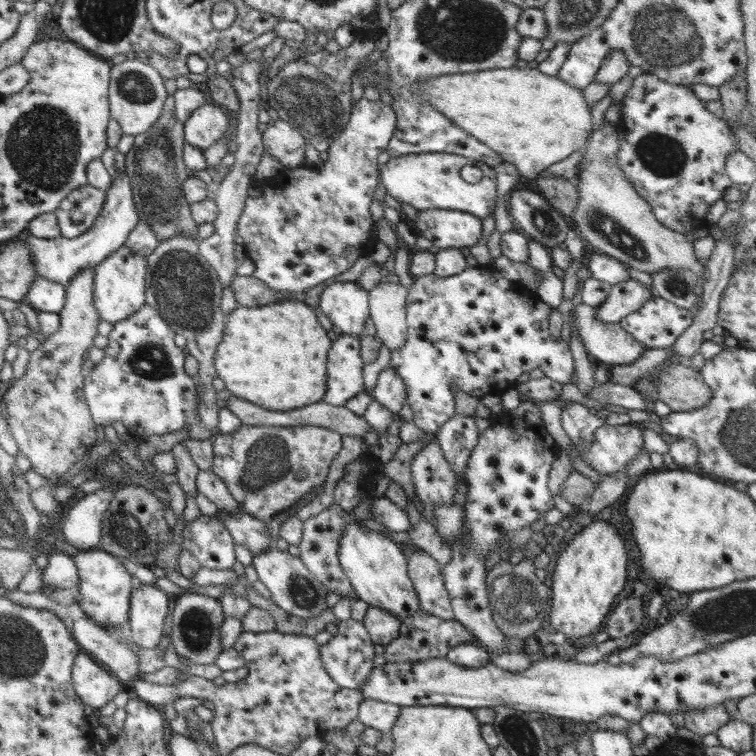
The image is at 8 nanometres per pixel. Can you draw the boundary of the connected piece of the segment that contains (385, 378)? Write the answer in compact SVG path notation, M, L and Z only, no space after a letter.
M385 368L380 372L372 395L374 401L378 401L394 416L398 416L398 412L407 401L405 382L398 378L398 374L392 368Z

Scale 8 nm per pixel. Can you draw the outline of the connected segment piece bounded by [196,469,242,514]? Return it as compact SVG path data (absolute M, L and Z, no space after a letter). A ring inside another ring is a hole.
M199 470L196 479L199 494L216 504L218 510L228 514L239 513L241 506L234 500L224 481L211 470Z

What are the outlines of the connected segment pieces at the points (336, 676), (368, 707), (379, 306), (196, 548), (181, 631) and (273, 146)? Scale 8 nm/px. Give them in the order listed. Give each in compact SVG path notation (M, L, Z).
M349 619L337 625L336 636L328 644L320 645L321 665L338 686L359 690L374 668L374 644L362 622Z
M363 698L358 708L357 720L370 728L388 733L396 723L401 707L370 698Z
M381 280L368 294L369 317L375 324L376 336L389 350L402 348L408 334L408 289L402 283Z
M200 515L194 521L188 521L182 531L182 546L190 550L192 556L198 560L202 568L226 570L236 565L234 546L230 531L217 516Z
M185 593L173 600L170 609L172 618L172 642L178 657L184 657L187 664L214 664L218 654L222 651L220 646L220 627L225 616L218 599L203 596L202 594Z
M270 121L262 134L264 153L280 161L285 169L297 170L305 163L306 141L299 130L288 122Z

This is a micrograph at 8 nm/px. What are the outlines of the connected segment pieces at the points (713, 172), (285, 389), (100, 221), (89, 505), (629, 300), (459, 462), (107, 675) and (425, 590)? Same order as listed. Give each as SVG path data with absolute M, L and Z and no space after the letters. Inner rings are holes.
M644 72L634 77L632 88L621 101L620 121L616 130L620 142L616 164L632 183L634 190L652 207L656 220L685 237L694 232L709 230L706 213L710 206L723 198L723 192L733 185L726 173L726 160L730 154L740 152L736 137L719 114L708 112L705 102L694 95L690 86L668 84Z
M301 298L280 299L254 308L236 307L227 314L223 335L214 355L214 370L225 382L225 390L262 408L290 411L322 401L327 389L326 359L332 346L327 330L320 325L314 309Z
M124 172L111 181L110 188L105 192L105 204L98 219L94 220L94 224L86 230L84 235L74 239L66 239L64 236L58 236L54 239L30 236L28 240L24 241L33 256L37 277L53 280L66 287L77 272L88 267L95 268L108 255L124 246L130 232L139 224L138 209L134 206L134 194L131 188L129 178Z
M110 487L75 499L62 517L67 542L80 551L96 550L101 541L101 520L113 497Z
M628 278L611 285L606 300L597 307L597 318L603 322L620 322L631 312L636 312L652 296L650 287Z
M455 414L436 433L436 441L444 453L444 458L451 464L451 469L459 478L459 487L454 495L454 503L458 507L463 508L466 503L468 488L464 481L465 468L478 439L479 433L476 428L476 421L472 415Z
M85 652L76 656L71 681L80 701L94 710L108 705L125 688L116 676Z
M402 543L401 549L407 551L407 574L414 584L414 591L420 601L420 611L442 620L454 620L442 566L426 551L409 543Z

